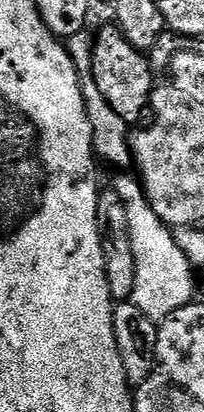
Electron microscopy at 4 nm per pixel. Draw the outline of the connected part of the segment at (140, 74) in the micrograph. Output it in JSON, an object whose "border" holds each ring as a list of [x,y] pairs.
{"border":[[[109,24],[94,34],[92,52],[92,74],[96,76],[96,88],[116,111],[116,116],[127,124],[138,124],[142,113],[147,113],[150,98],[154,94],[156,75],[150,70],[150,59],[143,51],[137,50],[118,31],[117,25]]]}

